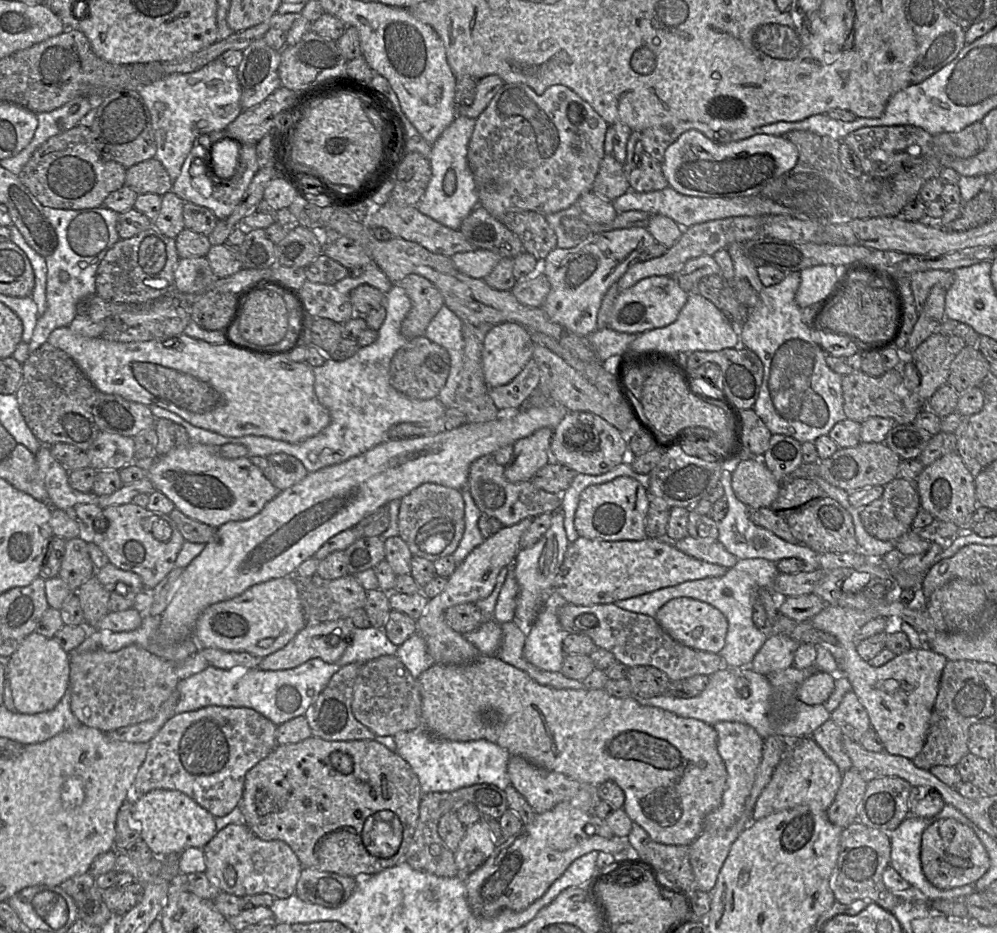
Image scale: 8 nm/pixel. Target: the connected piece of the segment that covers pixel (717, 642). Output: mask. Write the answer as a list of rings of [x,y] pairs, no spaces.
[[[676,597],[666,602],[654,618],[672,639],[687,647],[718,654],[725,645],[728,622],[720,610],[706,602]]]

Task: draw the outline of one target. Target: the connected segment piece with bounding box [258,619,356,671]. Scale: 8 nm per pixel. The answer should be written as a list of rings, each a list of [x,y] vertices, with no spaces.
[[[348,619],[323,623],[309,622],[286,646],[262,658],[258,668],[265,671],[293,669],[313,658],[334,663],[341,658],[351,644],[354,629],[356,628]]]

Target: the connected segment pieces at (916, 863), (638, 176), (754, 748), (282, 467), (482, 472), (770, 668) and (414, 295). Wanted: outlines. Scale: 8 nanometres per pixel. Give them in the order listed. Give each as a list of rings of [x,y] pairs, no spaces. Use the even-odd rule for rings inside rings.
[[[945,804],[943,808],[930,818],[920,818],[909,815],[903,822],[893,831],[889,833],[891,842],[891,853],[890,862],[891,866],[904,880],[906,880],[910,886],[918,889],[921,893],[929,900],[933,901],[936,899],[946,900],[963,900],[964,897],[974,892],[974,884],[967,884],[952,889],[939,889],[933,886],[923,874],[920,862],[920,847],[921,847],[921,836],[924,829],[932,824],[934,821],[943,818],[953,818],[958,822],[967,825],[973,829],[976,826],[968,818],[966,818],[960,811],[955,807]]]
[[[645,151],[639,165],[634,169],[629,169],[627,176],[630,190],[636,192],[658,191],[669,186],[663,175],[661,163],[650,157]]]
[[[718,722],[713,726],[717,733],[717,750],[727,772],[726,786],[719,808],[709,813],[703,822],[703,831],[724,831],[742,815],[745,801],[753,786],[763,755],[764,740],[749,725],[739,722]]]
[[[276,453],[266,458],[274,469],[270,481],[280,491],[299,483],[309,473],[300,460],[289,454]]]
[[[492,454],[480,457],[471,464],[466,488],[478,509],[496,518],[504,526],[512,526],[522,519],[553,513],[561,508],[562,494],[539,489],[530,480],[515,483],[508,481],[504,475],[504,466],[499,465]]]
[[[784,634],[771,635],[766,638],[748,667],[767,677],[770,673],[791,667],[799,646],[799,641]]]
[[[409,274],[406,276],[403,280],[400,282],[395,282],[401,285],[407,296],[409,297],[411,301],[411,307],[408,311],[407,315],[403,319],[400,327],[401,334],[406,337],[407,339],[411,339],[417,336],[423,336],[425,329],[427,328],[429,322],[431,319],[436,315],[436,313],[440,310],[440,308],[444,305],[444,299],[441,294],[441,292],[438,290],[438,288],[432,284],[429,280],[424,278],[423,276],[420,276],[418,274]]]

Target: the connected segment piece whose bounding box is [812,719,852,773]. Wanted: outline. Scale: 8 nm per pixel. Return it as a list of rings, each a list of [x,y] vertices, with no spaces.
[[[828,719],[812,734],[813,740],[836,764],[841,773],[852,767],[851,760],[843,748],[843,733],[839,726]]]

